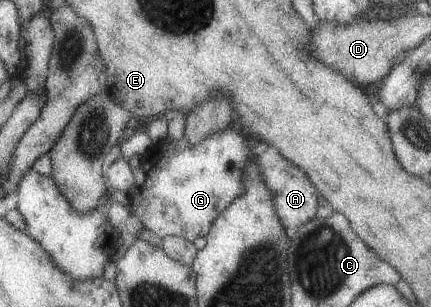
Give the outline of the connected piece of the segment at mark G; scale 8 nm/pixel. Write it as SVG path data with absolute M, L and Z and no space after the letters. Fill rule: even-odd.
M235 123L209 134L195 146L187 144L185 137L160 145L144 154L139 168L132 171L134 181L126 190L128 207L144 229L151 230L161 239L178 236L192 242L197 237L205 237L213 218L244 191L241 174L248 156L256 150L247 144Z

